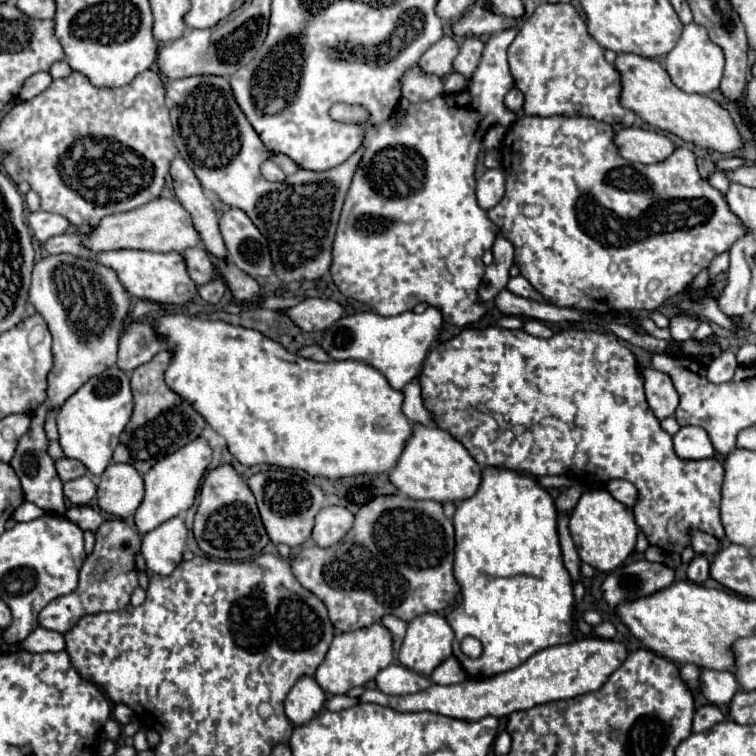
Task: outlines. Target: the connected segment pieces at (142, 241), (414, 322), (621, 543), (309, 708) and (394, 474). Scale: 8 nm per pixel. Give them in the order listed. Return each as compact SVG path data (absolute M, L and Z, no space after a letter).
M163 199L151 201L143 207L125 213L113 213L99 221L97 227L89 235L83 237L81 245L91 249L93 253L103 253L111 249L143 249L143 251L177 251L183 253L189 247L197 247L201 243L199 233L193 227L189 213L177 199Z
M427 307L423 313L405 311L393 317L383 317L375 311L361 311L335 321L325 331L321 347L329 353L331 359L357 359L373 365L385 375L395 391L401 391L421 373L421 365L431 345L439 339L441 329L443 315L437 307Z
M605 489L587 491L581 495L579 503L571 513L569 531L581 561L605 573L613 571L629 557L629 553L635 549L635 539L637 539L637 525L631 507L615 501Z
M309 675L299 677L299 681L291 687L285 699L285 715L293 725L303 725L311 721L325 705L325 693L317 685L317 681Z
M413 423L413 433L407 439L397 465L389 471L389 481L411 499L459 503L477 491L481 483L481 467L469 451L443 429Z

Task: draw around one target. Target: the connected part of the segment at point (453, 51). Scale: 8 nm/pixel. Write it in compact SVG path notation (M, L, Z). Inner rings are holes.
M441 37L435 45L431 45L423 53L419 67L427 75L437 75L445 79L453 71L453 61L457 53L459 53L459 45L451 37Z

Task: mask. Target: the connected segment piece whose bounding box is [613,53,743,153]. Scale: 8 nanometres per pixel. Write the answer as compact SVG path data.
M619 53L613 65L621 75L621 105L637 113L653 129L669 131L683 141L691 141L719 153L733 153L741 147L743 141L729 113L707 95L689 95L677 89L671 83L667 71L657 61L635 53Z

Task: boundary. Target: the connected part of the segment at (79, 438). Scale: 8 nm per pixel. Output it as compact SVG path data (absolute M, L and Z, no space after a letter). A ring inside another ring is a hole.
M109 367L101 375L91 377L77 393L73 393L57 413L59 443L65 457L79 459L93 475L101 475L111 463L119 435L125 429L133 411L133 395L129 387L129 373Z

